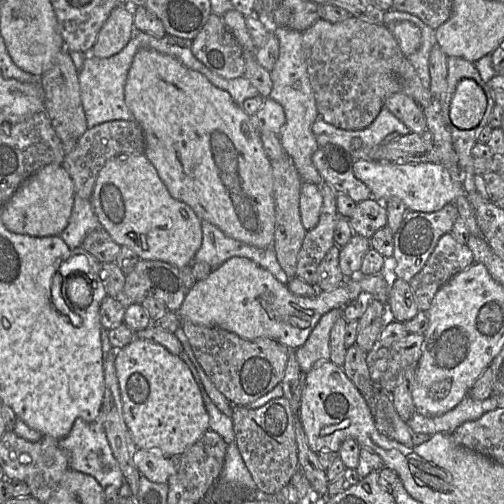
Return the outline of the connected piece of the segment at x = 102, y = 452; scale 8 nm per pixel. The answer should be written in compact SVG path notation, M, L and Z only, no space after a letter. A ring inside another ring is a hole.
M102 408L94 422L77 418L68 436L59 440L59 447L67 455L69 469L93 476L104 489L109 485L118 490L121 488L124 476L107 439Z

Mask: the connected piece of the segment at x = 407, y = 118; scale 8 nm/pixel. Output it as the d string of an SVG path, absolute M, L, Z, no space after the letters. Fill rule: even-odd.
M394 93L386 98L384 107L389 109L411 132L421 134L427 129L423 109L409 96Z

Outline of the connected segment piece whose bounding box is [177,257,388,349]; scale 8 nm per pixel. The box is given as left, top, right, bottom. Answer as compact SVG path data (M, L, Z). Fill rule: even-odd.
M232 257L186 292L177 313L182 320L196 325L217 327L246 340L270 338L289 349L297 349L324 314L332 309L344 309L358 297L381 299L387 304L388 282L382 273L351 276L333 290L318 291L315 297L305 298L292 294L286 285L252 260Z

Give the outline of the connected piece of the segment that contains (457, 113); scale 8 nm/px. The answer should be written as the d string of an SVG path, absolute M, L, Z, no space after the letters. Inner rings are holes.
M471 78L462 79L453 90L449 115L460 129L476 127L485 112L487 99L482 87Z

